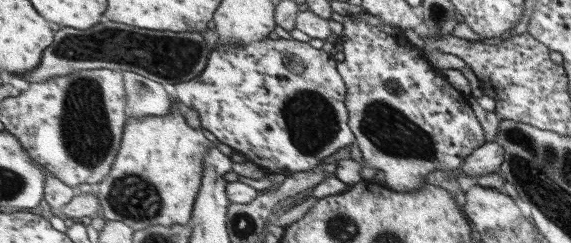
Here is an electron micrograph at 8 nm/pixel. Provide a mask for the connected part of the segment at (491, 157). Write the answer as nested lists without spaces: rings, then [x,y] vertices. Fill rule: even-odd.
[[[486,142],[477,147],[468,160],[464,161],[461,168],[467,175],[482,177],[490,173],[498,172],[504,161],[505,148],[496,142]]]

